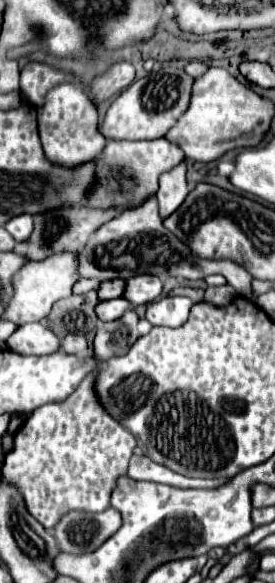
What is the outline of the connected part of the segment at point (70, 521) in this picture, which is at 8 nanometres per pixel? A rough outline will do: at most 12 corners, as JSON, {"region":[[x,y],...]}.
{"region":[[72,511],[54,535],[64,553],[90,553],[112,537],[121,515]]}

